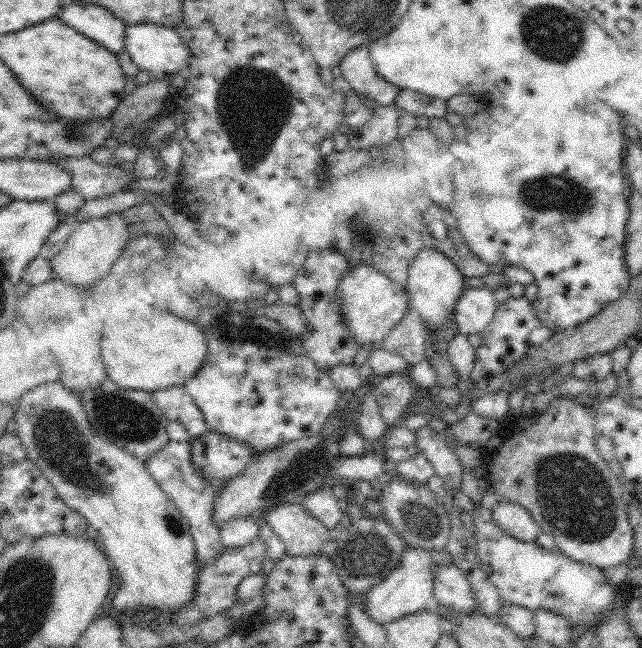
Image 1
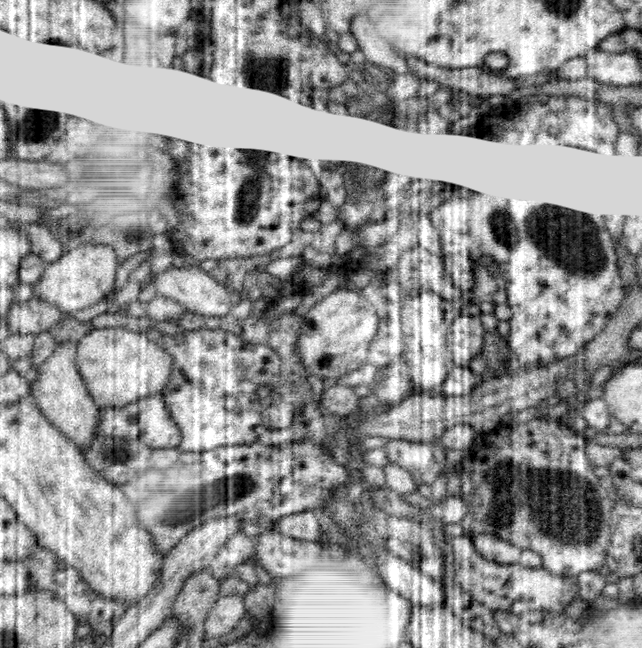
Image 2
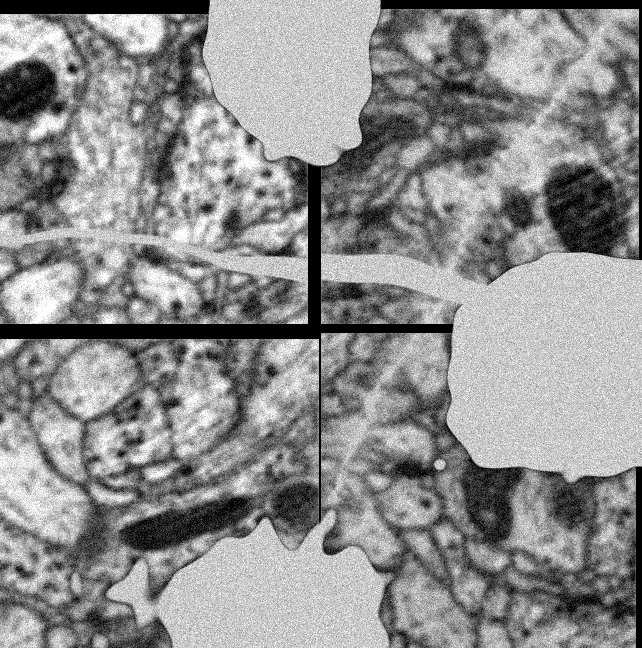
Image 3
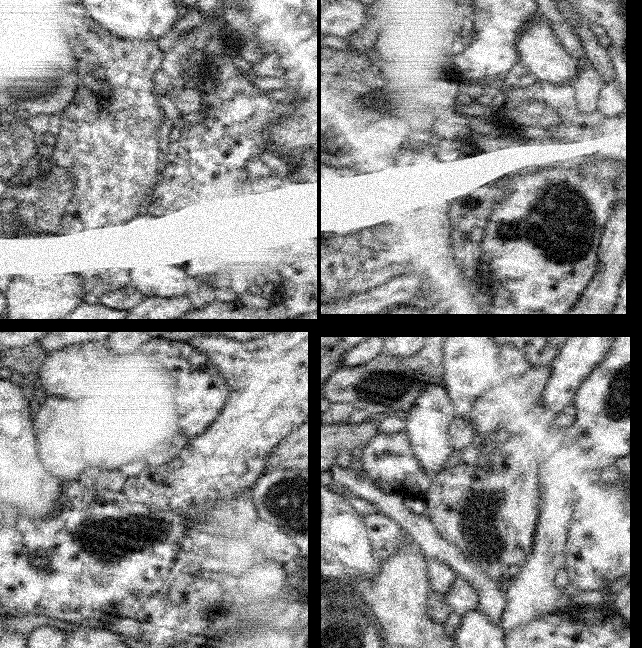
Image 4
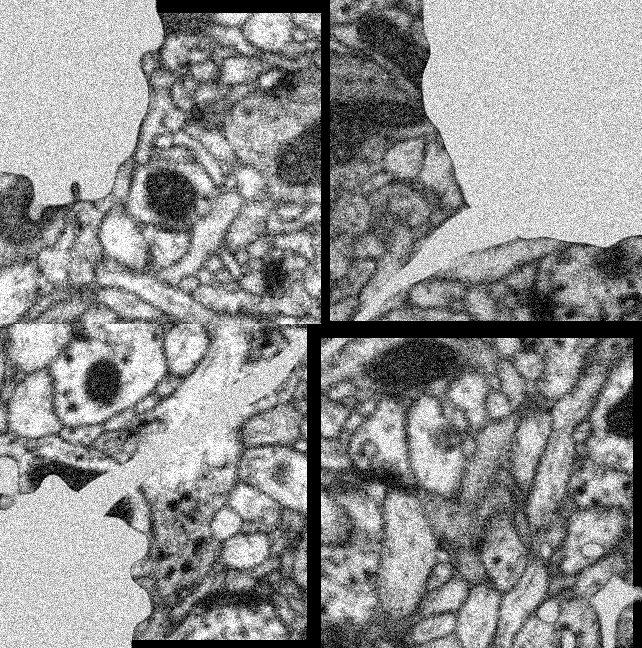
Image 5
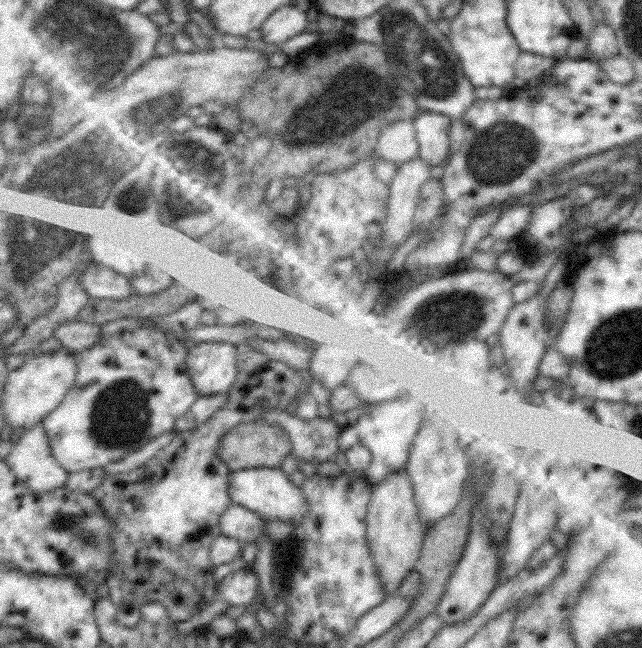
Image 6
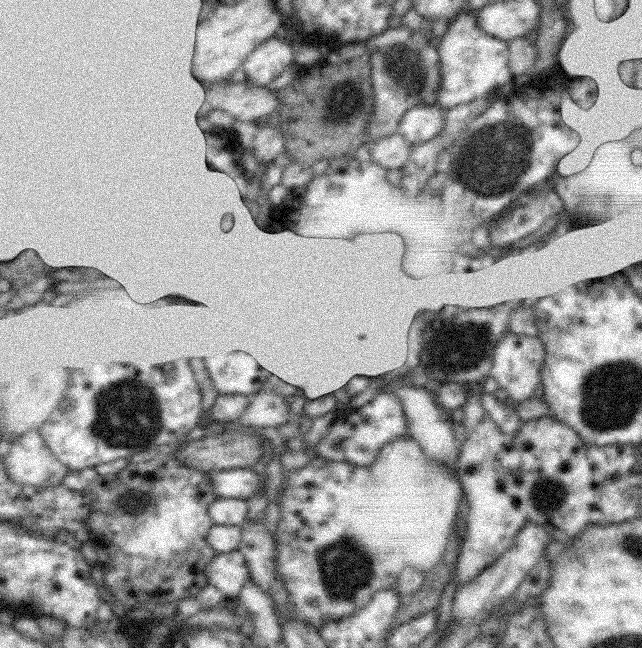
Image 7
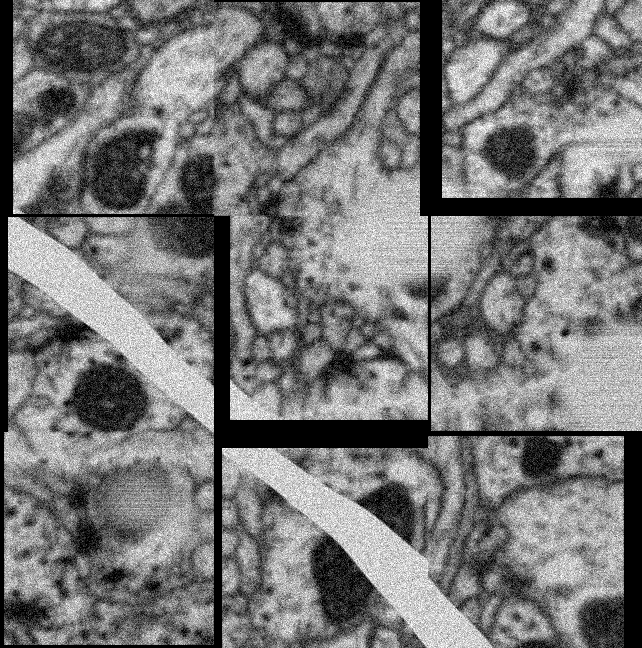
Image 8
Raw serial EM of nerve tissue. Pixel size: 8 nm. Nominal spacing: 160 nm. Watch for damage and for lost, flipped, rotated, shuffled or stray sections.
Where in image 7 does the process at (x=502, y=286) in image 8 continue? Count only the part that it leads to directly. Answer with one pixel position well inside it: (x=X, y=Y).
(x=516, y=362)

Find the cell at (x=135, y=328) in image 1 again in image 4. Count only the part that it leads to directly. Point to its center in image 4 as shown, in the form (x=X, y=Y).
(x=73, y=372)

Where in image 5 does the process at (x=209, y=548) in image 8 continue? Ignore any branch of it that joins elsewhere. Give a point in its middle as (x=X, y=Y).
(x=244, y=552)

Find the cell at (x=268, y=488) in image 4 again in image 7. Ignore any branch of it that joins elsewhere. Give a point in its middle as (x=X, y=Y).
(x=239, y=484)

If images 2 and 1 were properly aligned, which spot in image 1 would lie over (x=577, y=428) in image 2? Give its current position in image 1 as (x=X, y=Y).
(x=589, y=403)

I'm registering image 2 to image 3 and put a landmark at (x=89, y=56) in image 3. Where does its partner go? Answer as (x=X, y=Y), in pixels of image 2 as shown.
(x=110, y=31)

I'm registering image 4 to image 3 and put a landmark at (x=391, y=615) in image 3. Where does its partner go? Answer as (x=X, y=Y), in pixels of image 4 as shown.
(x=393, y=645)

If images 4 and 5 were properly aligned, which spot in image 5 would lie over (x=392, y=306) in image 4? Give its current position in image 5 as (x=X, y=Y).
(x=411, y=291)

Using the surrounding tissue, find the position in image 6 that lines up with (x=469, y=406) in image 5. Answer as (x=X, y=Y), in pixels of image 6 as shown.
(x=468, y=361)

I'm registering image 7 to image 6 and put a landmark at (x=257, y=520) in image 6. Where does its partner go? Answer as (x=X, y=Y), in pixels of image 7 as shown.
(x=262, y=512)

